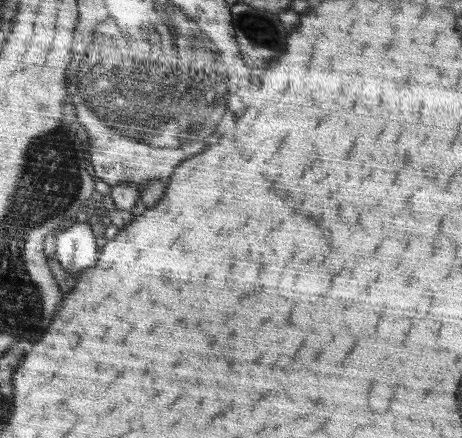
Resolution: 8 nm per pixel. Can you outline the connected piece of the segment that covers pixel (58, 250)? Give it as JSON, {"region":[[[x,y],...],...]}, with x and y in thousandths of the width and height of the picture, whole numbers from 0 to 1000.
{"region":[[[154,505],[152,521],[136,516],[136,525],[121,532],[119,591],[162,635],[173,619],[201,612],[214,584],[195,511]]]}

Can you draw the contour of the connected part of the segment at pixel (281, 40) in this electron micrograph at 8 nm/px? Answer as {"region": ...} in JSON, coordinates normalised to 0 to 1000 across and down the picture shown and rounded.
{"region":[[[511,5],[502,9],[502,55],[506,55],[506,68],[511,68],[519,123],[524,123],[528,142],[548,158],[576,155],[580,142],[593,137],[597,128],[606,128],[619,110],[623,64],[606,50],[597,32],[571,21],[552,21],[532,7]]]}

